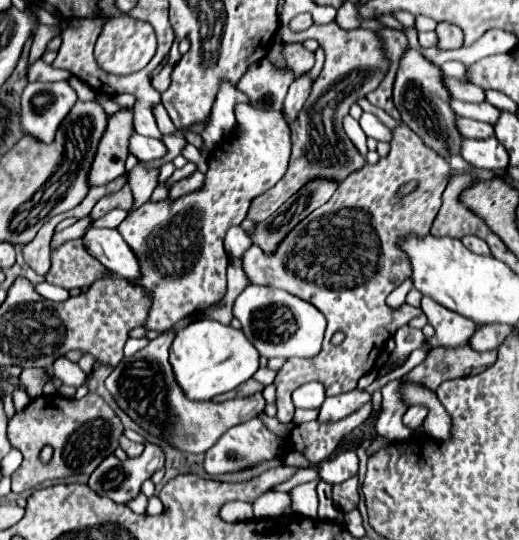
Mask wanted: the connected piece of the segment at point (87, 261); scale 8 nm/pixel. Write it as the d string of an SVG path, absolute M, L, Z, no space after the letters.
M74 239L66 241L60 249L52 253L52 267L46 275L46 281L52 285L60 285L64 289L84 289L106 273L106 267L102 267L100 261L86 253L82 239Z

